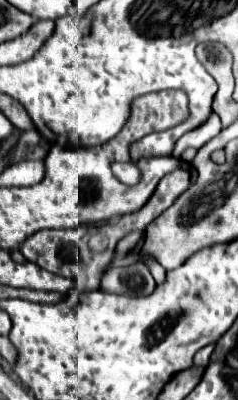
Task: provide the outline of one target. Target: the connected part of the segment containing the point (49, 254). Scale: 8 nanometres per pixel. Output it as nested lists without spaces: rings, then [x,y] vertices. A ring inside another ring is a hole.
[[[189,171],[171,173],[169,177],[165,177],[165,181],[161,181],[161,185],[157,185],[157,193],[153,193],[153,197],[143,205],[141,211],[123,215],[117,221],[103,223],[103,225],[85,225],[85,227],[77,227],[77,229],[41,229],[23,241],[19,251],[23,253],[23,257],[27,261],[39,265],[41,269],[51,271],[53,275],[75,279],[77,291],[81,291],[81,293],[95,291],[101,287],[101,279],[115,259],[117,243],[131,231],[145,231],[145,227],[155,217],[159,217],[169,205],[173,205],[173,201],[187,187],[189,187]]]

